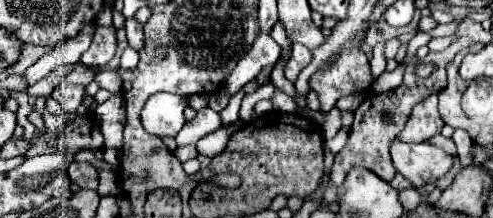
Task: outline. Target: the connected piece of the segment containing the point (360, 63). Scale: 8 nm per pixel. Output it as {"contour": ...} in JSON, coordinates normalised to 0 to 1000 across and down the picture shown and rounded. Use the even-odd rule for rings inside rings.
{"contour":[[[730,220],[698,229],[669,321],[633,339],[629,404],[649,450],[649,505],[669,514],[677,477],[718,413],[742,413],[755,394],[755,330],[742,248]]]}

